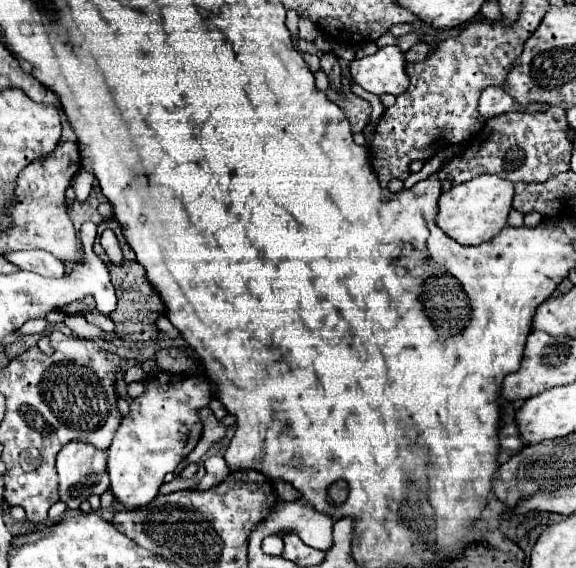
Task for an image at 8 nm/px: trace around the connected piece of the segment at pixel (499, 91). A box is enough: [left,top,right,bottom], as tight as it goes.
[479,88,515,120]

